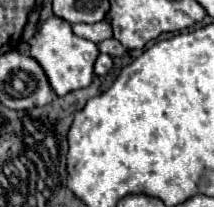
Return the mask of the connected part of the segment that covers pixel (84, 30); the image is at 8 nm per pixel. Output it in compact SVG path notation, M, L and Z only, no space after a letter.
M109 20L95 22L95 24L75 24L73 32L81 38L87 38L87 40L95 42L95 44L99 44L101 40L107 40L107 38L113 36L113 28L111 28Z

